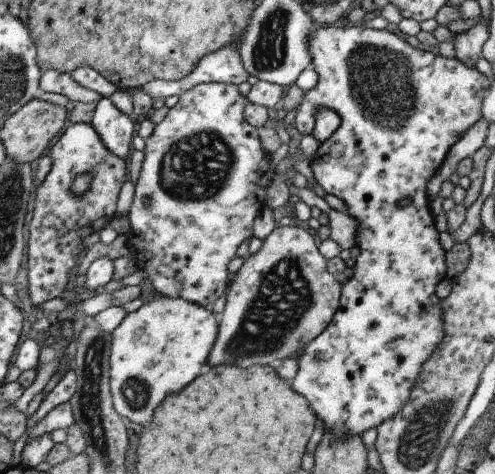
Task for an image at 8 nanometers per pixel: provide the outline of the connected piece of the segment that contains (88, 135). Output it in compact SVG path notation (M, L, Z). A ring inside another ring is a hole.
M72 123L61 132L58 141L50 148L51 169L44 180L32 191L34 208L29 223L27 249L28 271L27 286L31 304L41 304L46 300L58 298L68 284L70 272L78 265L77 256L84 250L82 238L88 238L92 232L98 232L114 217L116 198L120 186L125 182L124 159L115 157L101 142L100 137L90 123ZM78 175L91 175L87 191L83 195L73 195L69 189Z

